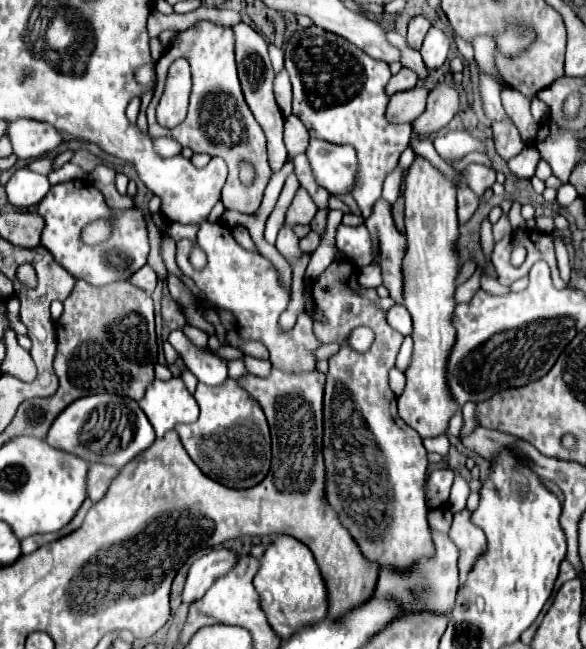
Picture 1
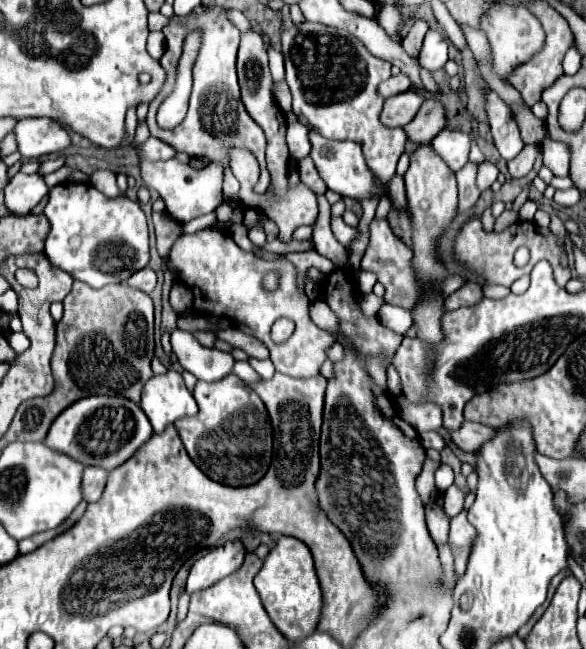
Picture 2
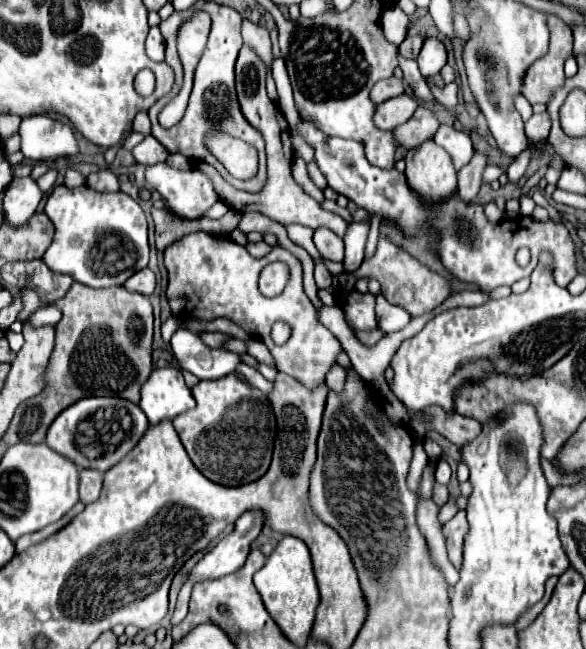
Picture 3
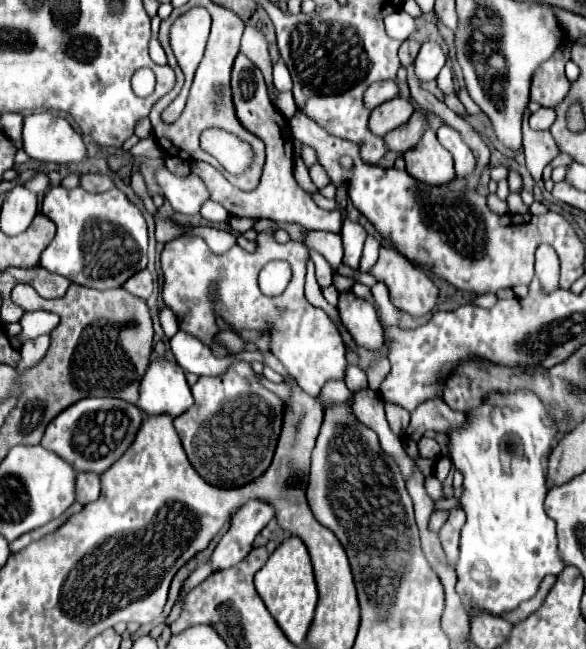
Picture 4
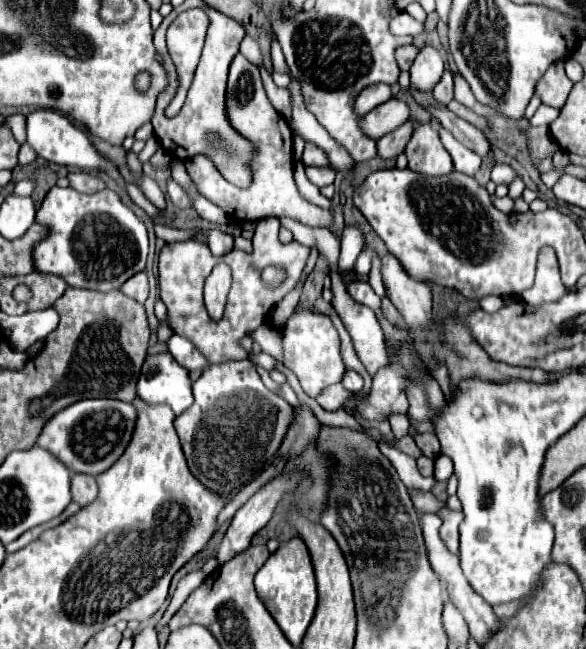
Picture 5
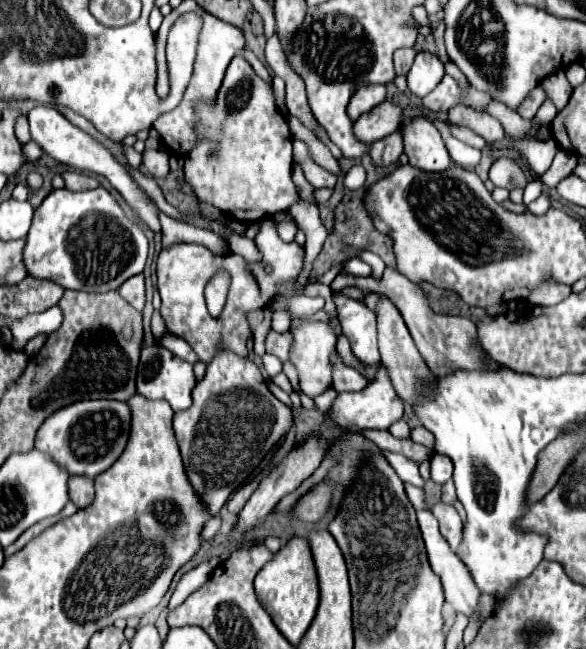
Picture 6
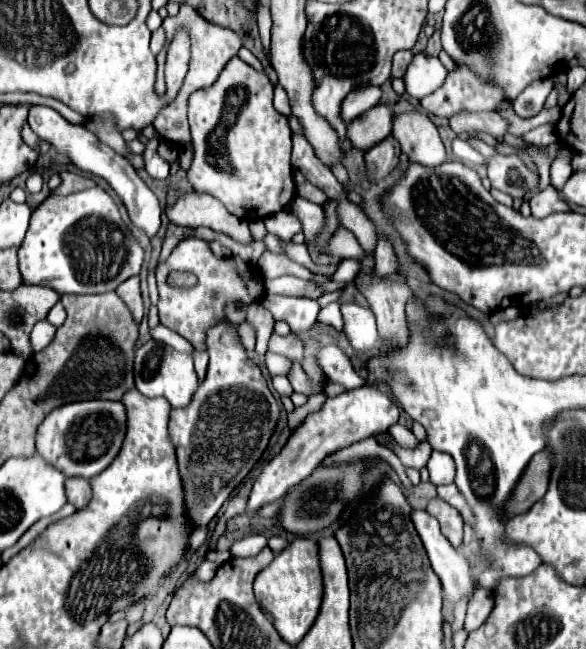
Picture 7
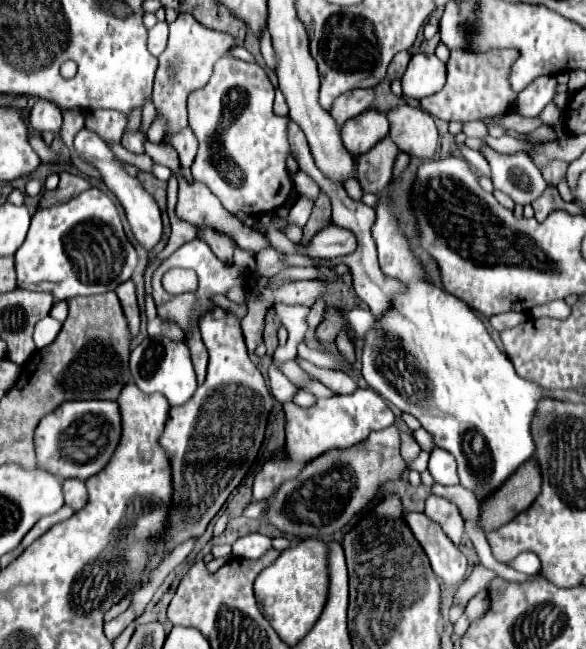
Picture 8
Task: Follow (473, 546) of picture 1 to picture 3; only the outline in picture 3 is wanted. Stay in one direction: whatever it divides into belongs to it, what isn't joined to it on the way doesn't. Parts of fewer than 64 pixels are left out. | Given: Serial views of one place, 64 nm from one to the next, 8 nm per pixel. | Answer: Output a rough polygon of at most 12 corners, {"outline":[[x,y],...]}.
{"outline":[[460,510],[444,524],[450,562],[460,570],[464,538],[468,534],[466,512]]}

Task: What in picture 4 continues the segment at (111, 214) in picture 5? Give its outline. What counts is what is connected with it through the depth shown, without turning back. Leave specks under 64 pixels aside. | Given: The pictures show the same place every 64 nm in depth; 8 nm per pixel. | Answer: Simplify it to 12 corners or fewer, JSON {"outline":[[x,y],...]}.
{"outline":[[52,186],[40,258],[80,286],[146,268],[146,220],[118,188]]}

